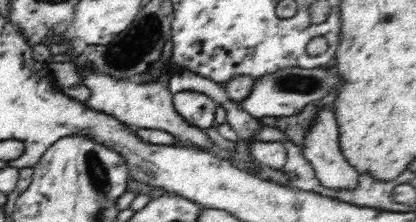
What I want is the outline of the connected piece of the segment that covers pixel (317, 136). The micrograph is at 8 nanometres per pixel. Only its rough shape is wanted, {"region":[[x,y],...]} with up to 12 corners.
{"region":[[320,101],[298,145],[318,184],[355,191],[360,175],[345,161],[334,113]]}

